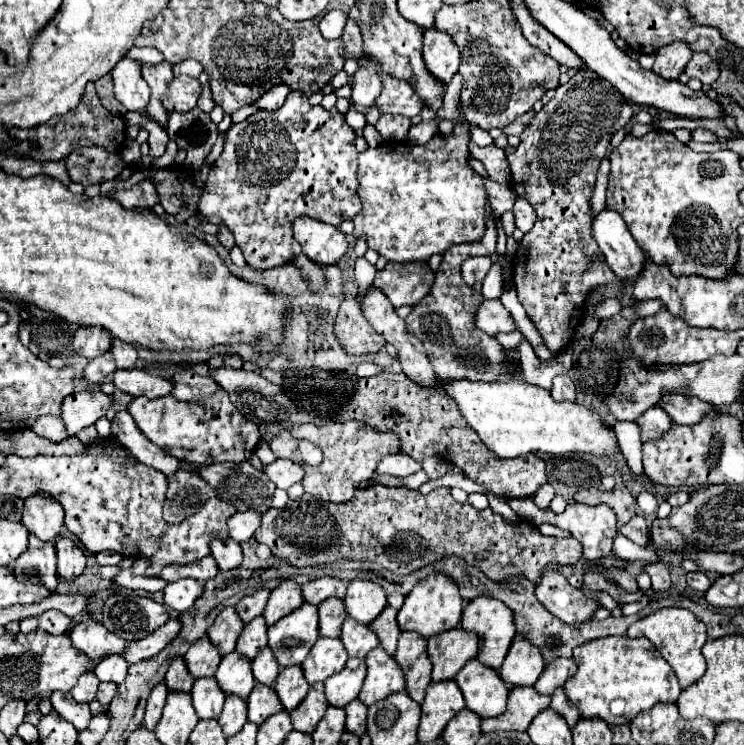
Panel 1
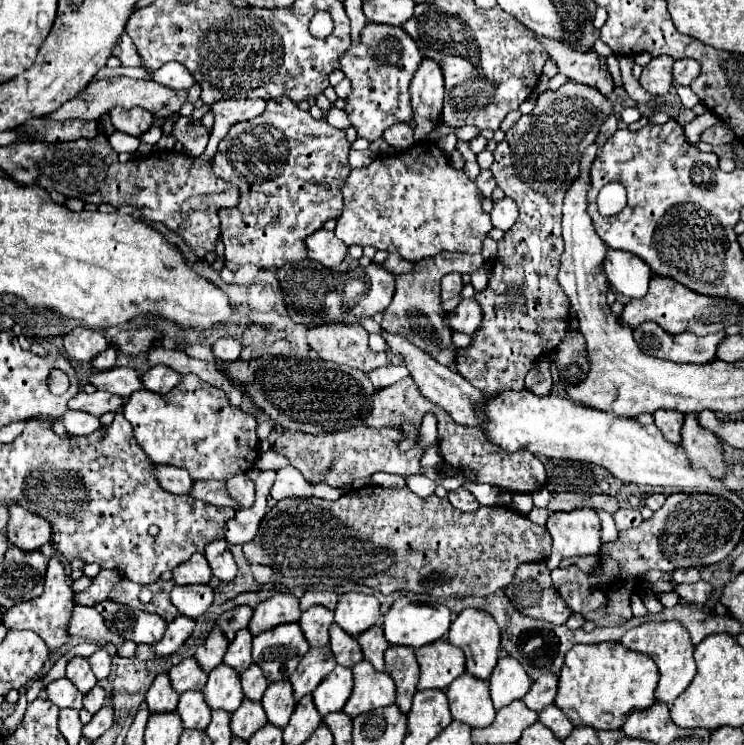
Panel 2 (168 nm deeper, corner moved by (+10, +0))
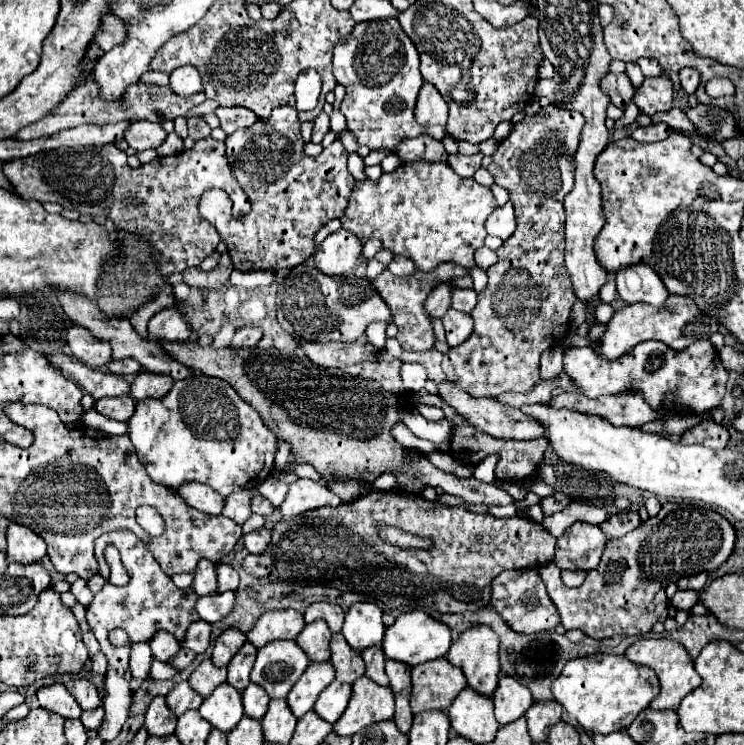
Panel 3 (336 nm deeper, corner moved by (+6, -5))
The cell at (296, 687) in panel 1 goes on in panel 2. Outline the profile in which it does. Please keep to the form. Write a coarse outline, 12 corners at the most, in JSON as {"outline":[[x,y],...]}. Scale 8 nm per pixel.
{"outline":[[288,680],[268,684],[262,706],[270,724],[284,728],[296,700]]}

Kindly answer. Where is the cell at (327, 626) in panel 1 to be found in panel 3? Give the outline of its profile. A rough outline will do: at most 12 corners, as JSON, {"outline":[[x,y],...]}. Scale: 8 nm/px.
{"outline":[[326,621],[304,627],[296,643],[310,661],[330,659]]}

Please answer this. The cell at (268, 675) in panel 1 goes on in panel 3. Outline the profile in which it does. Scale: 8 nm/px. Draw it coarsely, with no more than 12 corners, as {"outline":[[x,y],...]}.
{"outline":[[250,683],[242,693],[244,715],[260,721],[270,697]]}

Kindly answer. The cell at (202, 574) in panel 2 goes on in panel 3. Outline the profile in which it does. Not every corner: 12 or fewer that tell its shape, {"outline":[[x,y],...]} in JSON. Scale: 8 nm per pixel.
{"outline":[[202,559],[194,571],[196,595],[216,593],[216,563]]}

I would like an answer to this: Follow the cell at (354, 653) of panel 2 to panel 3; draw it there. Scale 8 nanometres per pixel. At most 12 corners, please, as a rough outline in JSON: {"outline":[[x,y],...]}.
{"outline":[[342,633],[330,641],[336,679],[354,683],[364,663]]}

